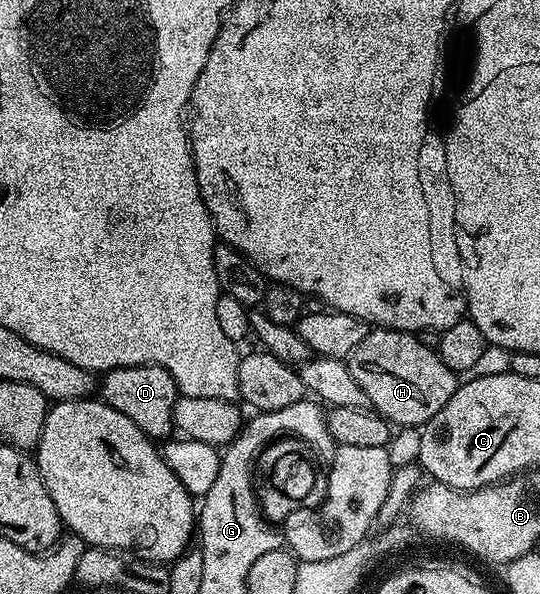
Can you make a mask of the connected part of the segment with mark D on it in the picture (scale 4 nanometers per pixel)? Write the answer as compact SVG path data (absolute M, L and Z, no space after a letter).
M119 366L103 375L104 383L99 383L99 397L110 408L130 416L147 438L164 440L173 433L172 409L178 397L176 381L166 368L161 366Z

